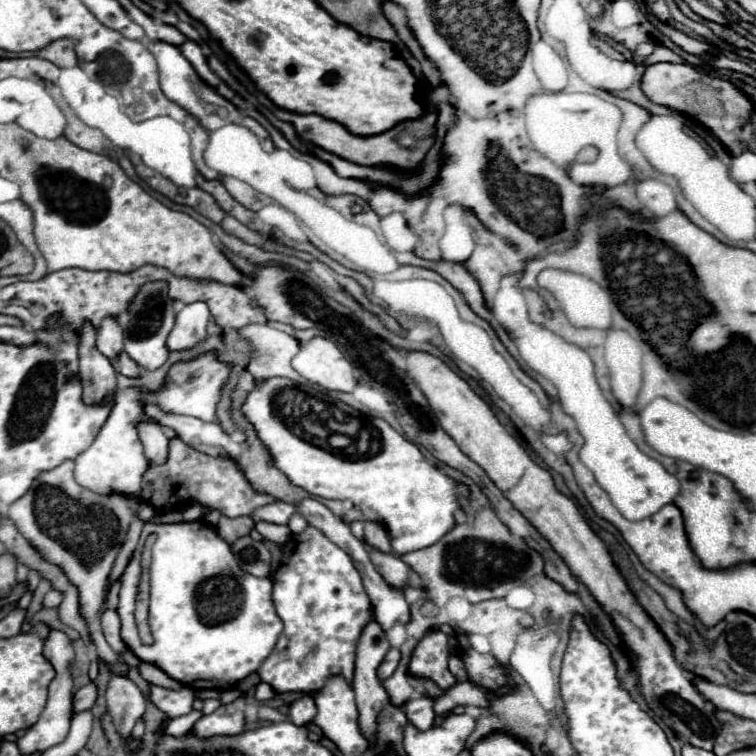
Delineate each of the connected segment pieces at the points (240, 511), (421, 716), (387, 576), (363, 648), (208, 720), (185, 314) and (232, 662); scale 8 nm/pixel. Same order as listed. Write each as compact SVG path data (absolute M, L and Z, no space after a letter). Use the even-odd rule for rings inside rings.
M177 437L169 441L167 461L161 465L157 463L149 465L149 471L143 475L143 485L149 485L149 487L139 497L151 503L153 507L157 507L159 513L173 511L173 509L183 511L189 503L197 501L203 507L217 509L225 517L241 517L241 515L253 515L255 509L275 501L273 495L259 493L251 487L251 483L247 481L245 473L239 469L235 459L211 457L207 453L195 451L193 447L187 447L187 443L183 443ZM161 469L169 469L169 471L161 471Z
M429 697L421 699L411 699L403 707L403 713L407 715L409 723L415 725L419 731L427 731L435 723L435 713L433 713L433 701Z
M365 545L365 549L371 555L371 561L375 569L381 573L381 577L395 589L405 589L407 585L407 565L393 553L381 553L381 551L371 551L371 547Z
M371 621L363 629L363 635L359 639L357 661L355 661L355 679L353 679L353 691L355 691L355 697L357 697L357 709L359 709L359 729L361 729L363 737L369 741L369 747L375 747L375 735L377 735L377 725L379 725L377 723L379 711L383 711L383 707L389 705L387 691L383 689L381 681L377 679L377 667L383 661L387 651L389 651L389 641L385 637L385 631L379 627L377 621Z
M243 697L229 703L229 705L221 705L215 713L203 715L195 723L193 735L201 737L201 739L209 739L209 737L217 737L217 735L239 735L239 733L243 733L243 727L245 727L243 709L245 709Z
M191 303L185 305L177 319L171 335L167 337L167 349L169 351L185 351L195 347L199 341L207 337L207 325L209 325L209 309L205 303Z
M205 521L193 523L145 523L141 531L139 545L121 575L121 591L119 591L119 619L121 619L121 639L125 645L145 663L151 663L163 669L171 679L199 691L199 689L231 689L251 673L255 673L261 663L271 655L273 645L283 629L281 619L275 615L275 607L271 603L271 579L255 579L239 571L235 557L231 555L231 547L217 535L215 527ZM149 533L157 535L153 543L153 559L151 559L151 603L149 603L149 627L155 643L143 645L139 639L137 623L135 623L135 595L141 577L141 547Z

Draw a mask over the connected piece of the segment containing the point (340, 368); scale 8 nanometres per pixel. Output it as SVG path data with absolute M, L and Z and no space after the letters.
M315 337L311 339L307 345L301 347L301 351L295 355L293 359L293 369L305 377L307 381L321 385L329 391L343 391L343 393L353 393L357 381L353 377L353 365L343 357L343 353L335 347L333 341L323 339L323 337Z

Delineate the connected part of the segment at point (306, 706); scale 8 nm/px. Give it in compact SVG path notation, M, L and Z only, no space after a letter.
M303 697L299 701L295 701L289 709L289 721L303 727L303 725L309 725L315 717L315 703L313 703L313 697Z

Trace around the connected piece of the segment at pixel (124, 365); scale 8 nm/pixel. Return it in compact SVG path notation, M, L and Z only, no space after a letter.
M121 353L121 355L113 361L113 367L115 367L115 371L117 371L119 375L125 375L125 377L139 377L139 375L143 375L143 369L141 369L133 359L129 359L125 353Z

